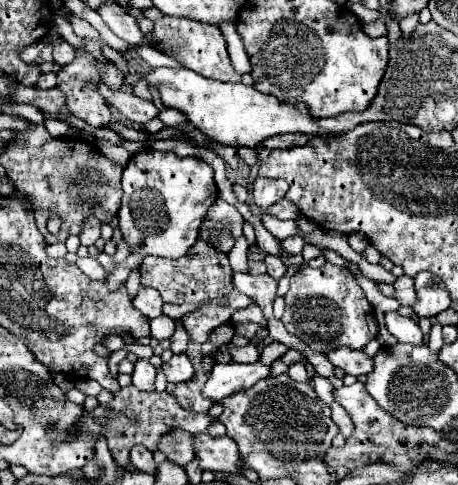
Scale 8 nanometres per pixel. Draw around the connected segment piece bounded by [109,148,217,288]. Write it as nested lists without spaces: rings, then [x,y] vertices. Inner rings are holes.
[[[141,150],[131,156],[129,164],[123,170],[123,198],[121,198],[121,208],[117,212],[119,218],[119,228],[125,236],[125,240],[131,244],[133,254],[117,268],[115,272],[109,274],[109,284],[117,288],[117,284],[125,282],[129,272],[143,260],[143,256],[153,254],[153,256],[165,256],[165,258],[181,258],[197,240],[199,226],[205,220],[205,212],[213,202],[217,200],[217,186],[213,180],[213,168],[203,162],[201,158],[179,158],[173,152],[157,152],[157,150]]]

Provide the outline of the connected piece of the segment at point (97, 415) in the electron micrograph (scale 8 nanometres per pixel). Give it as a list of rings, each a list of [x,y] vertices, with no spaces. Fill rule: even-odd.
[[[127,386],[127,388],[121,388],[113,402],[109,406],[97,406],[91,412],[85,412],[85,422],[81,422],[81,432],[89,432],[89,434],[95,434],[97,438],[101,434],[107,436],[107,444],[109,444],[109,450],[113,454],[113,458],[117,460],[119,466],[125,466],[129,462],[129,450],[133,448],[133,444],[145,444],[145,448],[149,450],[157,450],[157,440],[161,434],[173,430],[173,428],[187,428],[189,432],[197,434],[197,432],[205,432],[209,428],[211,422],[215,422],[217,418],[209,416],[209,414],[201,414],[201,412],[191,412],[191,410],[185,410],[183,406],[177,404],[175,396],[169,396],[167,392],[151,392],[151,394],[143,394],[139,392],[137,388]],[[105,418],[107,424],[97,424],[91,428],[91,422],[97,422]]]

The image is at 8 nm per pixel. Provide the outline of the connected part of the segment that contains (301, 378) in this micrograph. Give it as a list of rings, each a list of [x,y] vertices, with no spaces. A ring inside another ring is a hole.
[[[295,362],[293,366],[289,366],[289,368],[287,368],[287,376],[289,376],[291,380],[297,380],[297,382],[307,382],[307,380],[309,380],[303,362]]]

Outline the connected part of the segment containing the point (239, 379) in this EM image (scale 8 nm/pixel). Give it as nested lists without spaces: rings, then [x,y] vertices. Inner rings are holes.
[[[261,362],[215,364],[209,374],[209,380],[205,382],[205,386],[201,390],[201,396],[209,398],[213,402],[221,402],[223,398],[227,398],[239,390],[251,388],[257,380],[267,378],[267,374],[269,374],[269,368],[263,366]]]

